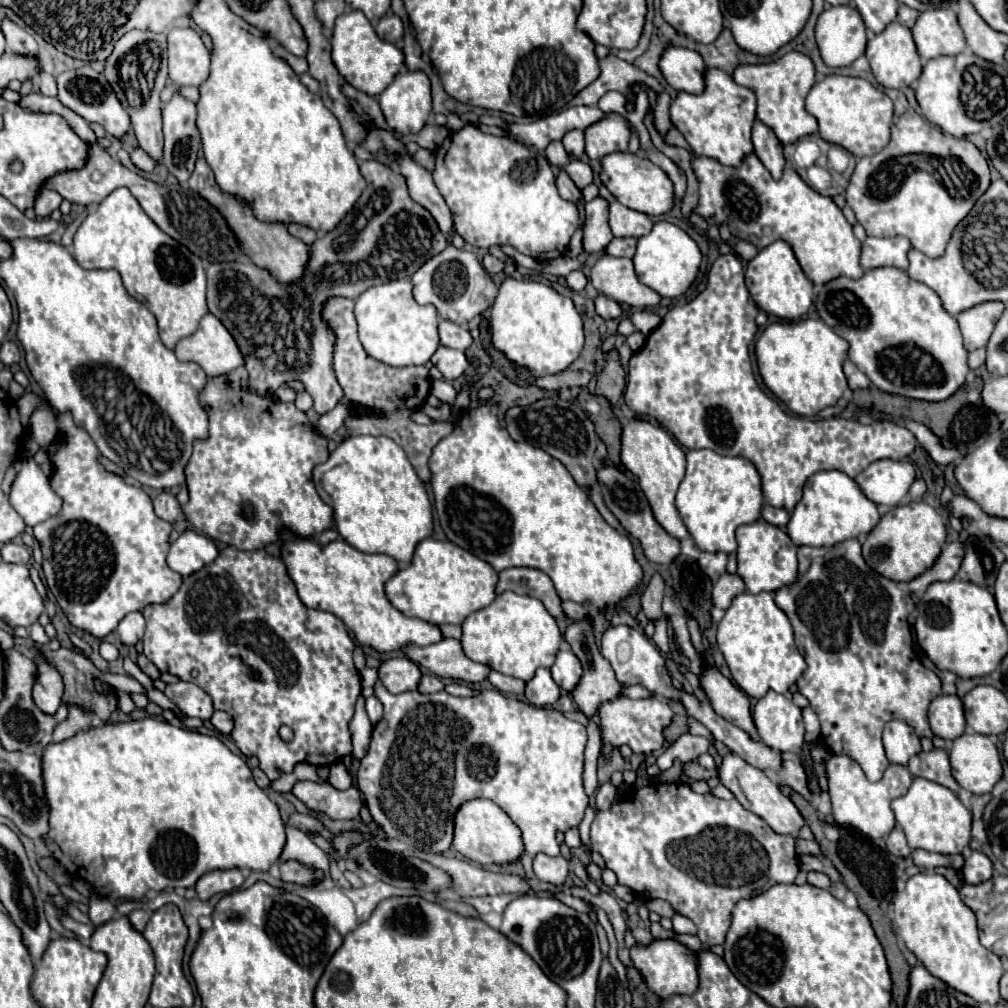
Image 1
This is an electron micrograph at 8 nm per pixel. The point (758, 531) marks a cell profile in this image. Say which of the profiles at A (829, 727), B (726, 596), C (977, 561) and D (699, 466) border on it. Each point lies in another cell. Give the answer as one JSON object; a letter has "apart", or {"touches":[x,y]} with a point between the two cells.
{"A":{"touches":[796,573]},"B":{"touches":[742,580]},"C":"apart","D":{"touches":[737,528]}}

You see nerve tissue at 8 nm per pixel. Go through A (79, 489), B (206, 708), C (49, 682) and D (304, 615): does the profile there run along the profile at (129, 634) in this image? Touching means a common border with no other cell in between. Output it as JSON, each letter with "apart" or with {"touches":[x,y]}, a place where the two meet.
{"A":{"touches":[126,615]},"B":"apart","C":"apart","D":{"touches":[144,624]}}

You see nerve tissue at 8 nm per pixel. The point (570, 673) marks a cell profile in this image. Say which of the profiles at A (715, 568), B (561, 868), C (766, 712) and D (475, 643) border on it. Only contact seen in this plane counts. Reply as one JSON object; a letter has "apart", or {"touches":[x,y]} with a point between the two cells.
{"A":"apart","B":"apart","C":"apart","D":{"touches":[555,655]}}

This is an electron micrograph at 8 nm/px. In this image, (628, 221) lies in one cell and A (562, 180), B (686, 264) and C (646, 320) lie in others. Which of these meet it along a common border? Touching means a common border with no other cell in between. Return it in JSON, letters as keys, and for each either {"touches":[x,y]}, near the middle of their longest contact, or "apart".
{"A":"apart","B":{"touches":[646,233]},"C":"apart"}

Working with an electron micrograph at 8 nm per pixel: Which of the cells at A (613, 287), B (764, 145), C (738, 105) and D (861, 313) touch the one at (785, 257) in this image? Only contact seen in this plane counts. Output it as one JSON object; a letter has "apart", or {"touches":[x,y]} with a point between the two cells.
{"A":"apart","B":"apart","C":"apart","D":{"touches":[814,298]}}

